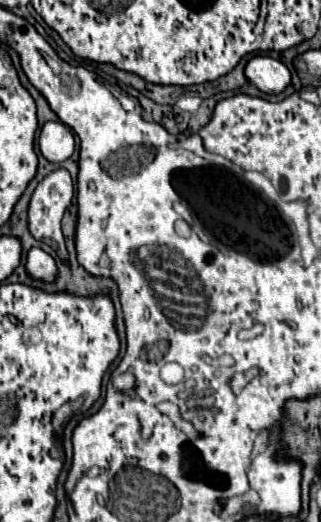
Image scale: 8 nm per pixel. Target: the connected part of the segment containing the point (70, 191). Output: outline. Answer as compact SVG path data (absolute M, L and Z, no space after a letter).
M59 168L45 176L31 198L29 216L63 216L65 208L71 204L75 194L71 174Z

